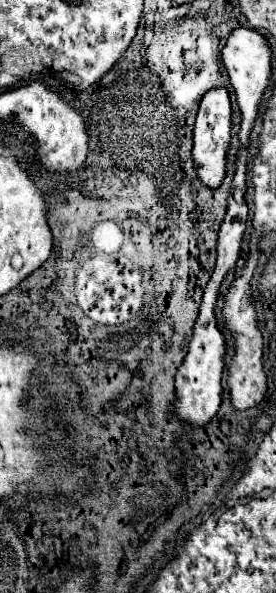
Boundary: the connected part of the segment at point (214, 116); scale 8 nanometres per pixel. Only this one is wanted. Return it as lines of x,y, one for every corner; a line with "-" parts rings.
224,87
210,89
200,101
200,109
194,123
194,147
192,147
196,175
210,189
220,187
226,175
226,153
230,145
230,117
232,117
232,107
230,107
228,91

